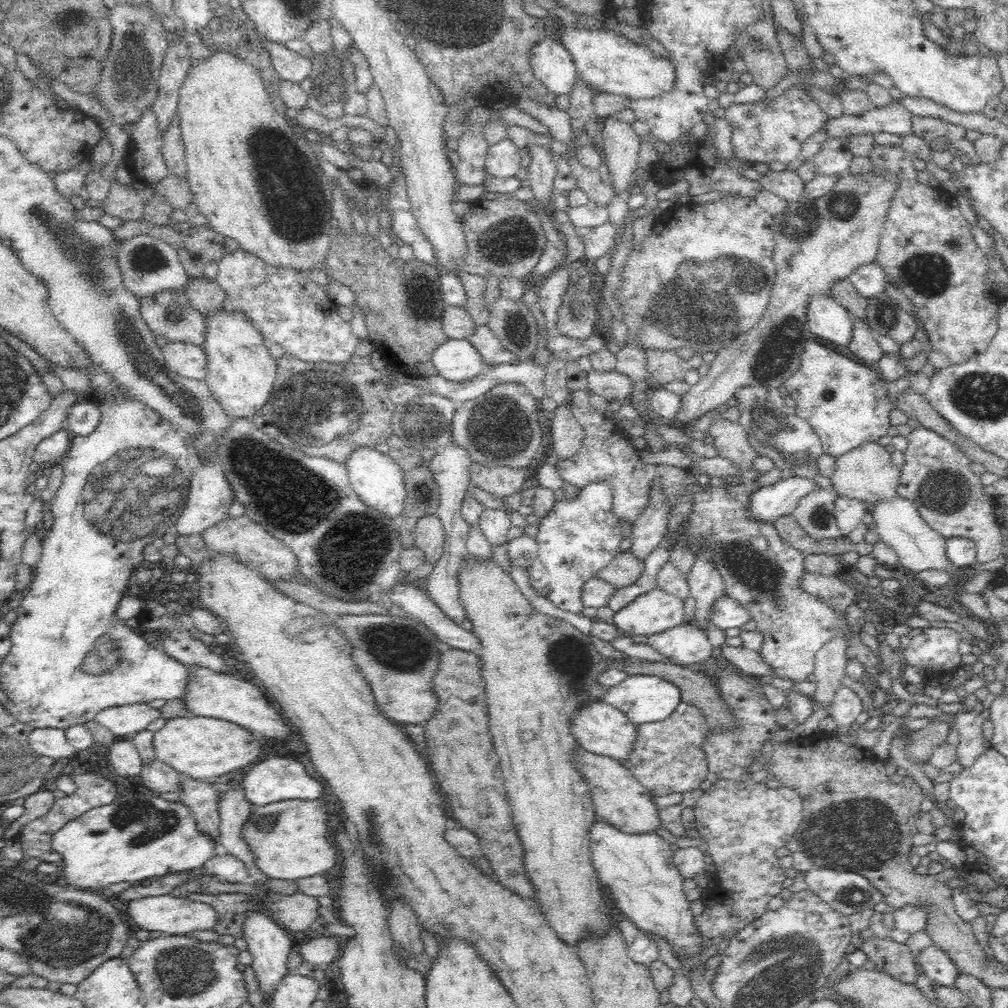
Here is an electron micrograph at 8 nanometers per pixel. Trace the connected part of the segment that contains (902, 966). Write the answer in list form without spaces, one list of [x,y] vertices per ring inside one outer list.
[[[875,934],[871,939],[862,941],[859,948],[874,964],[883,968],[883,973],[902,982],[915,985],[917,970],[909,943],[898,943],[891,938],[879,938]]]

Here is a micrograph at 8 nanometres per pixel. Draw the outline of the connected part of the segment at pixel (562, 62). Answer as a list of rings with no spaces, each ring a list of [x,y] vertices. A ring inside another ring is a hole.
[[[544,36],[530,50],[530,66],[534,76],[552,94],[570,94],[577,79],[571,54],[556,38]]]

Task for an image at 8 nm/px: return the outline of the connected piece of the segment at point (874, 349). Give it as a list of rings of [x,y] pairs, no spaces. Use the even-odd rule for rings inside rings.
[[[851,317],[852,340],[848,346],[848,354],[858,361],[870,367],[876,368],[876,364],[882,358],[883,350],[876,339],[878,333],[872,331],[872,327],[858,317]]]

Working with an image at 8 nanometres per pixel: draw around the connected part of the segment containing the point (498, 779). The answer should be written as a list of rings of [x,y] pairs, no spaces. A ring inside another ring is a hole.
[[[443,648],[432,691],[437,697],[439,712],[423,724],[425,742],[432,759],[431,770],[450,803],[454,819],[459,828],[478,837],[496,881],[524,898],[535,900],[536,889],[526,878],[524,850],[513,824],[499,758],[490,737],[485,682],[478,653]]]

